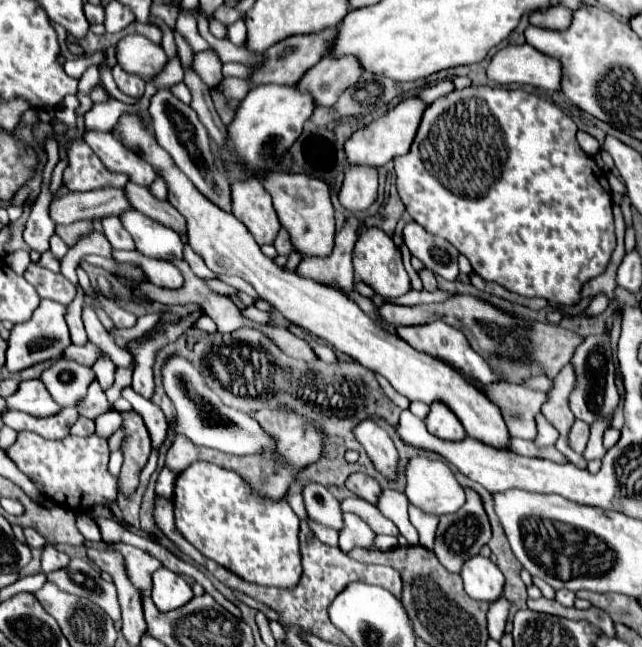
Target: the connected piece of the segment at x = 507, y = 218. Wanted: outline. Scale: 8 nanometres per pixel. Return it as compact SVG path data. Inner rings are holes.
M501 87L455 89L427 107L417 137L411 145L411 151L403 157L393 159L395 175L397 175L397 183L395 183L397 193L407 213L429 233L439 235L449 243L453 243L459 249L459 253L469 259L473 271L485 281L499 283L507 291L523 297L543 297L551 305L561 305L561 307L577 305L581 301L581 287L587 281L599 277L607 269L607 263L615 249L615 227L613 227L613 213L611 213L611 187L607 183L607 175L603 169L597 167L595 159L579 147L575 133L577 133L577 125L571 121L571 117L567 117L557 105L545 101L539 95L525 93L521 89L501 89Z

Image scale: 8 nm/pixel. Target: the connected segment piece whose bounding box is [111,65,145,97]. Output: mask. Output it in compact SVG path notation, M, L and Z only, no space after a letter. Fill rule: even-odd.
M115 65L113 69L113 79L117 83L117 87L131 95L131 97L141 97L145 93L145 81L139 77L139 75L133 75L133 73L125 73L119 65Z

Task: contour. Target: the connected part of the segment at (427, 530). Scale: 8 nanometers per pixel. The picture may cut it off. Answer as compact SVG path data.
M411 505L409 507L409 519L415 525L415 529L419 531L421 537L421 545L433 547L433 539L435 539L435 529L437 529L437 515L429 515L423 513L419 507Z

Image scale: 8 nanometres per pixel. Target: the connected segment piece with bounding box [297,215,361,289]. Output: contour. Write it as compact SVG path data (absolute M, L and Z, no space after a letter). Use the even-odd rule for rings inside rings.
M349 215L345 225L335 231L335 245L331 255L327 257L305 257L297 273L317 279L319 283L335 281L343 285L345 289L353 289L353 263L351 263L351 253L353 247L359 239L361 233L361 221L355 215Z

